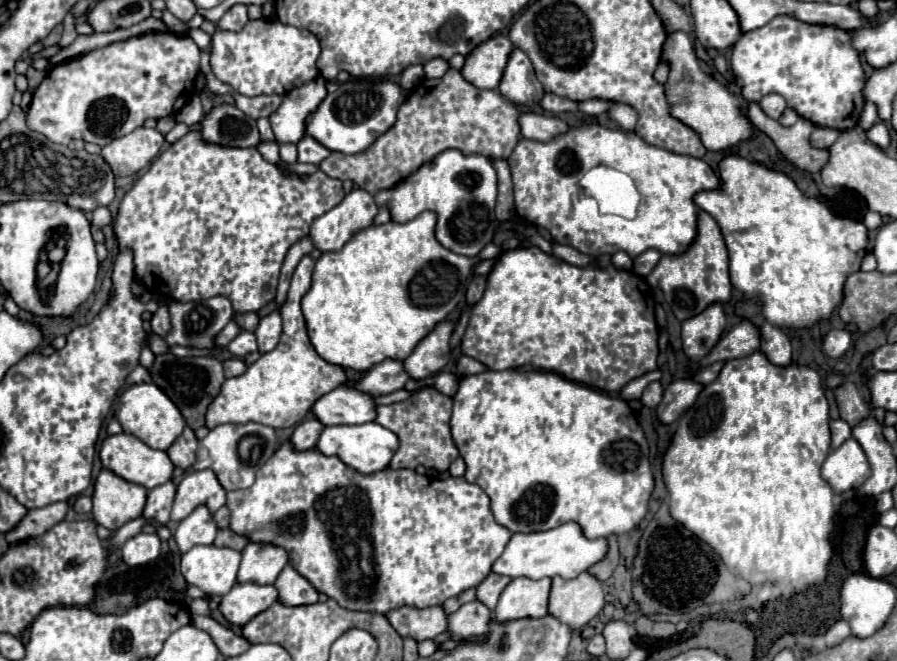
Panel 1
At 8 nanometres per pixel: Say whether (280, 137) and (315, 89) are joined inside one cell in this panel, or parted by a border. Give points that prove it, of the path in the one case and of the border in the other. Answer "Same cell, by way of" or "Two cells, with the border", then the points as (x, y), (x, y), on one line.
Same cell, by way of (294, 109)

